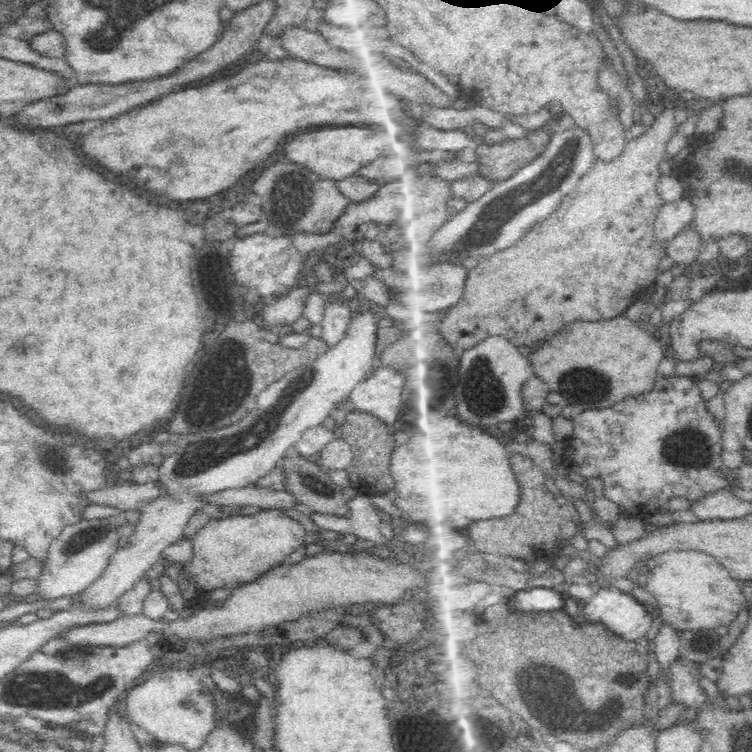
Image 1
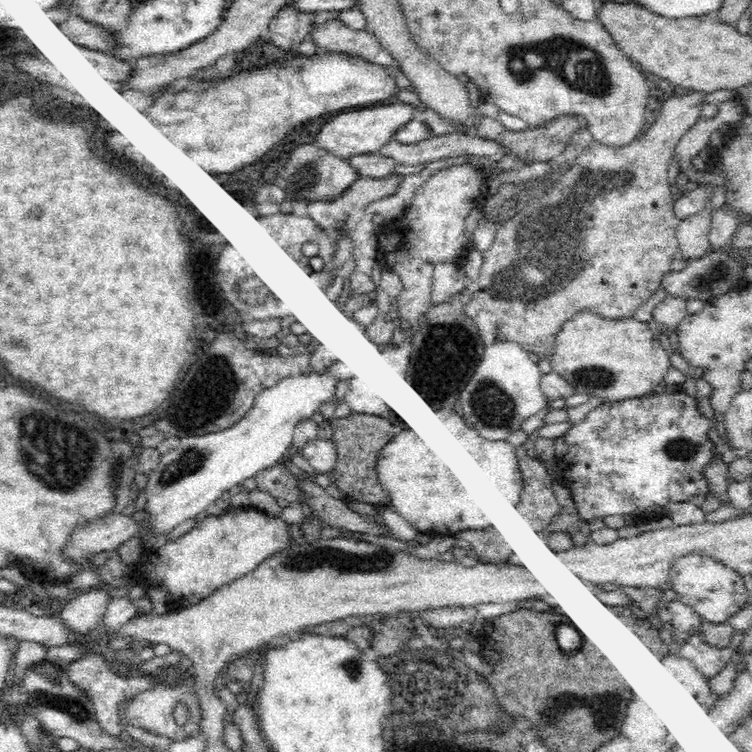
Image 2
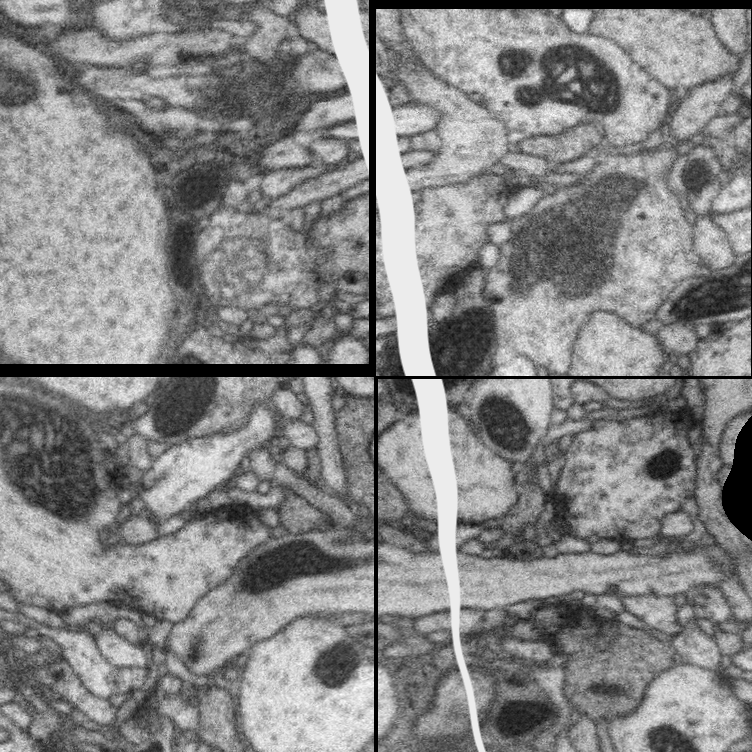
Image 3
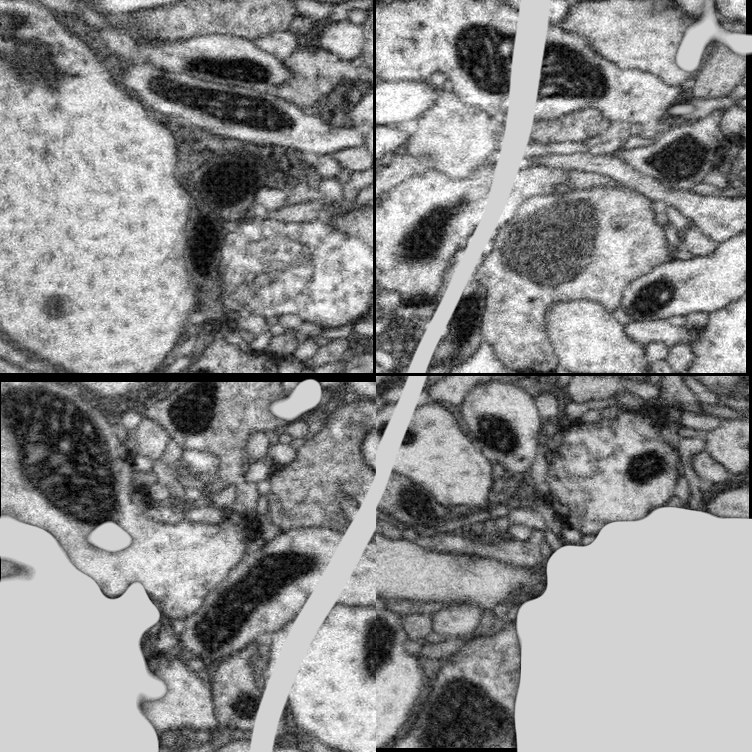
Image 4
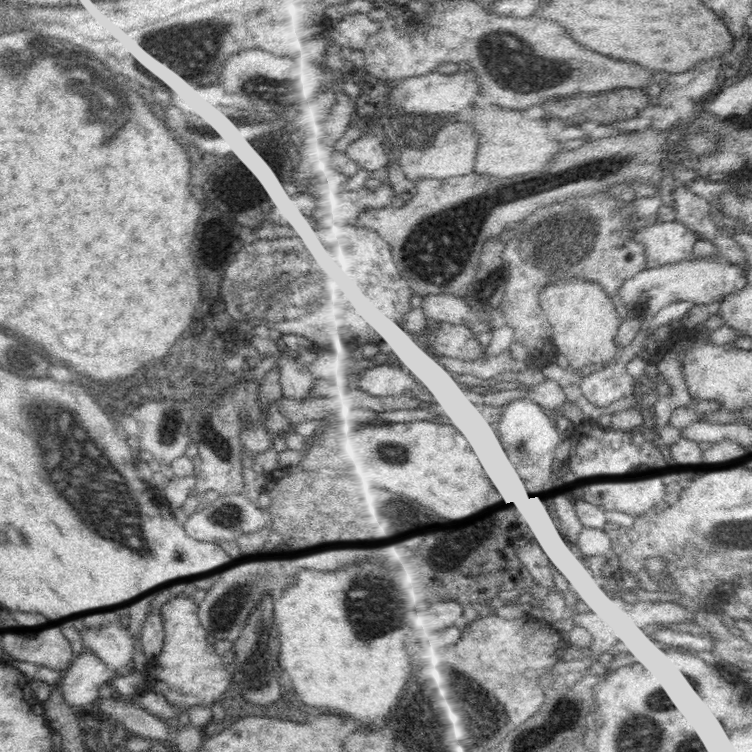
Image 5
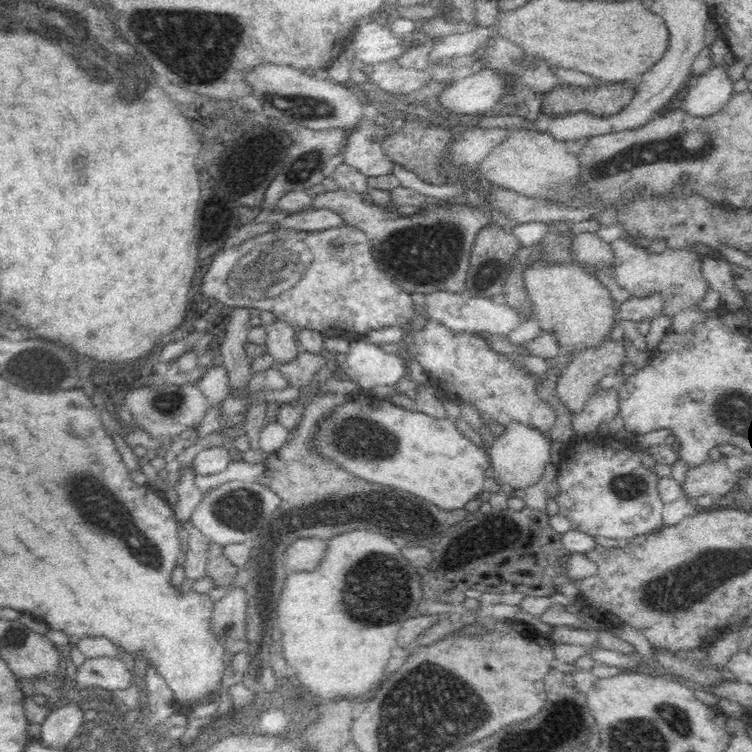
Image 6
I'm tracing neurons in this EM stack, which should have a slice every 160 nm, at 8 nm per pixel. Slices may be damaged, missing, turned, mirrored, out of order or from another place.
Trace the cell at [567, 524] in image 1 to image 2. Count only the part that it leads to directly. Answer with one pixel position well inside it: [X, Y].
[535, 514]

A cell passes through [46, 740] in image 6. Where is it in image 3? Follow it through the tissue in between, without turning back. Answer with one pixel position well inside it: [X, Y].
[82, 650]

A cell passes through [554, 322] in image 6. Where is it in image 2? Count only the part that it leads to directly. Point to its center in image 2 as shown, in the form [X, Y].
[617, 360]

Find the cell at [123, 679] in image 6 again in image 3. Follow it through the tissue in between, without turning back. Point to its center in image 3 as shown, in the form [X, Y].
[119, 653]

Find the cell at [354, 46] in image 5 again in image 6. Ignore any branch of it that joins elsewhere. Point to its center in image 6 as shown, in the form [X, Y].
[373, 44]

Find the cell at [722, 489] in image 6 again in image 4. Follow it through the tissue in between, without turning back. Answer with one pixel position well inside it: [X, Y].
[738, 442]

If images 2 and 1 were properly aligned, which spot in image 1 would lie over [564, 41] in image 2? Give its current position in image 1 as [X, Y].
[555, 43]

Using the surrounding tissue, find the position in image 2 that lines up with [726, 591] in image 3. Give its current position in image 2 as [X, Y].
[728, 584]

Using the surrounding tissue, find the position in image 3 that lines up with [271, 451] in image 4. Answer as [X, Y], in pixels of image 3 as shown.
[266, 450]

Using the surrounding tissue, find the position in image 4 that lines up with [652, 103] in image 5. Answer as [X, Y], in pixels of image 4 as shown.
[627, 111]

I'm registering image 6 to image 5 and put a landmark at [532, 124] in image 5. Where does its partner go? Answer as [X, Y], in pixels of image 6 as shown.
[519, 136]

